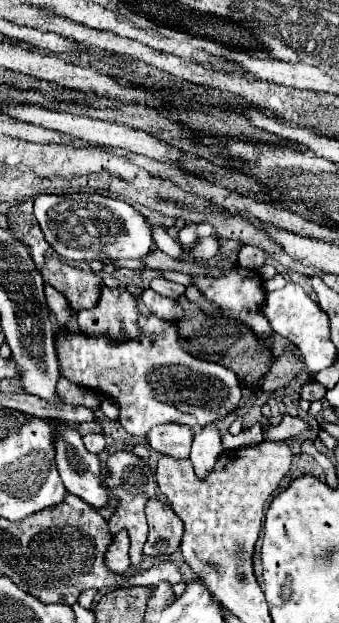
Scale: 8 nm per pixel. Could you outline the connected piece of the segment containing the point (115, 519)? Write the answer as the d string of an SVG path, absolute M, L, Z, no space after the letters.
M113 452L107 458L107 476L105 484L113 495L119 499L119 506L113 512L108 521L109 532L117 534L119 530L127 530L131 538L131 548L129 548L129 558L131 558L131 570L139 570L143 562L143 544L147 540L147 522L145 522L145 504L147 500L155 498L155 470L147 464L147 460L135 456L133 452Z

